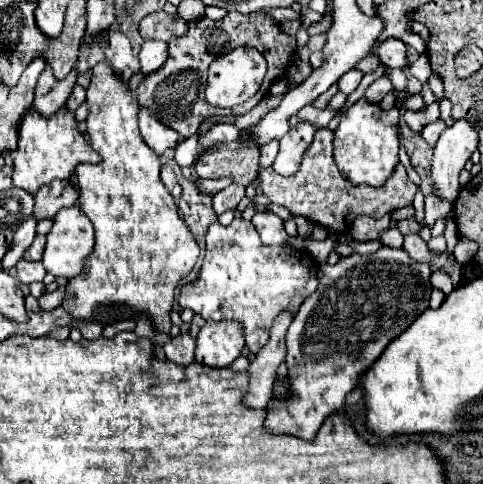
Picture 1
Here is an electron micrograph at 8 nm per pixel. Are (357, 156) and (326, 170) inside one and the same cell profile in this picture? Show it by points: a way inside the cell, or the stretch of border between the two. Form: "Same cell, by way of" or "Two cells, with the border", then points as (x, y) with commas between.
Two cells, with the border (334, 131), (335, 162), (341, 174), (351, 184), (355, 186), (383, 186), (391, 177), (391, 174), (393, 174), (395, 168), (400, 165)

